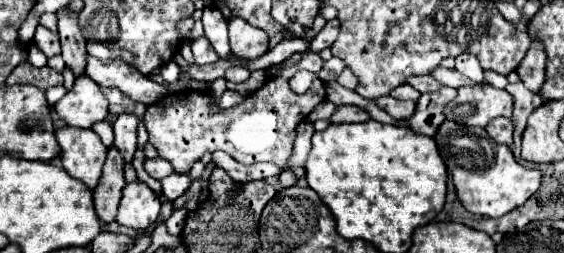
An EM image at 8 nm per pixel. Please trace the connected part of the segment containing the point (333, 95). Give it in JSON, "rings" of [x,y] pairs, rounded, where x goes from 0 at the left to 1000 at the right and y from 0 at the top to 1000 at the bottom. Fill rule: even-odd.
{"rings":[[[587,324],[587,332],[580,332],[576,356],[580,356],[580,395],[590,403],[590,411],[598,411],[598,419],[601,419],[601,411],[629,411],[629,419],[651,435],[654,458],[658,458],[661,474],[672,474],[672,482],[679,482],[679,490],[697,490],[697,482],[700,482],[700,474],[697,474],[693,458],[686,458],[676,427],[668,427],[665,403],[647,395],[647,387],[637,379],[629,356],[615,356],[615,348],[608,348],[601,324]]]}

